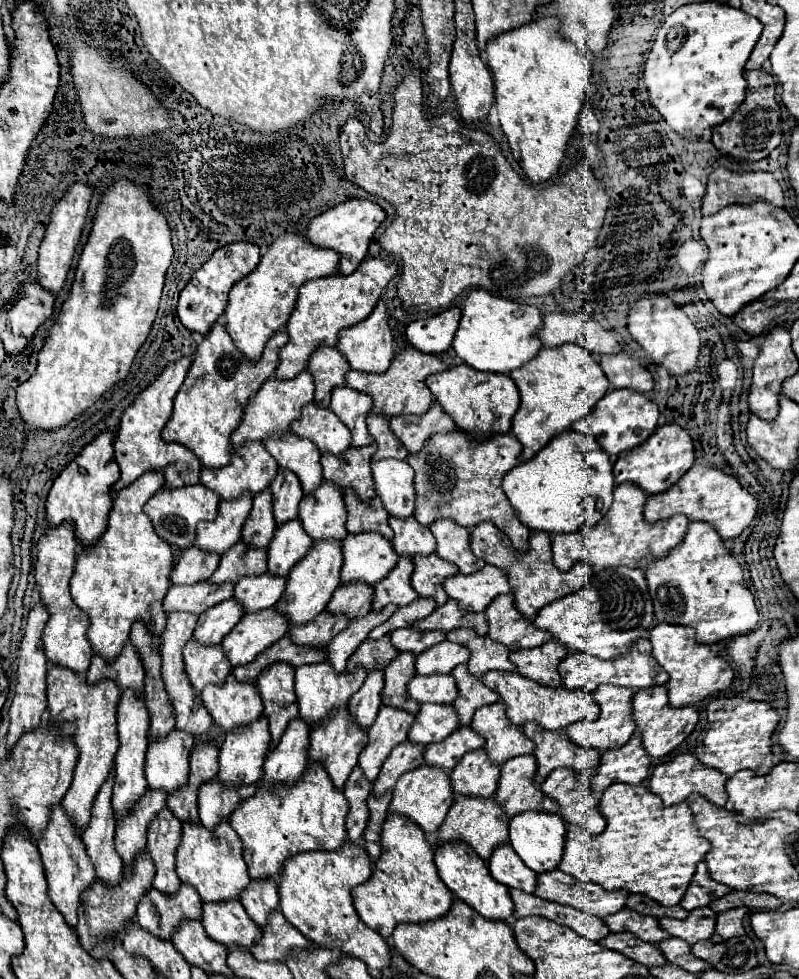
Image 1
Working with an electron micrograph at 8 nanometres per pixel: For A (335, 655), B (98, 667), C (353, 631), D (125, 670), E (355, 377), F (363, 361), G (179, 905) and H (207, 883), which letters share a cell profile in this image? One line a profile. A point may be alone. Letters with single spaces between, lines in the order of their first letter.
A C
B D
E
F
G
H

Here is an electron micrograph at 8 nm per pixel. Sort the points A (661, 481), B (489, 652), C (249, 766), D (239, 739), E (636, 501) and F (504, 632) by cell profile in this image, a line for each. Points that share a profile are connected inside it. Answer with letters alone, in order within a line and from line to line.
A
B
C D
E
F

